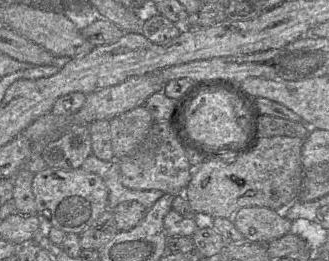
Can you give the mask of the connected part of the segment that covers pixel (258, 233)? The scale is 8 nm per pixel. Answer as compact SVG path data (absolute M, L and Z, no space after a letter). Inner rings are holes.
M266 207L241 208L233 215L232 222L245 241L262 244L283 237L291 229L291 221L284 216L283 211Z

